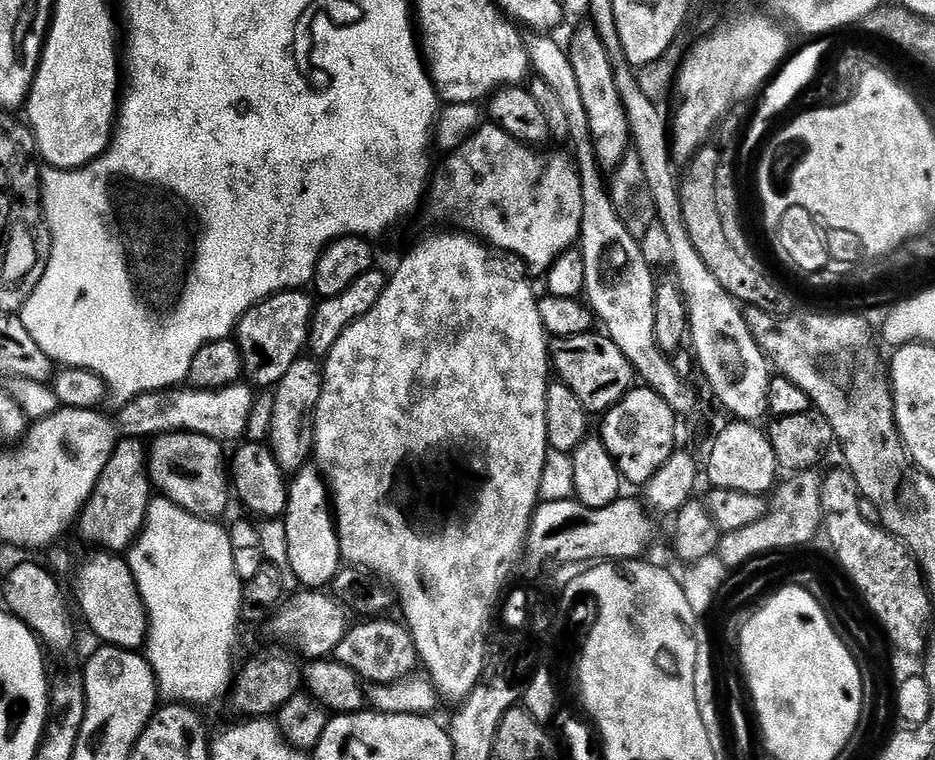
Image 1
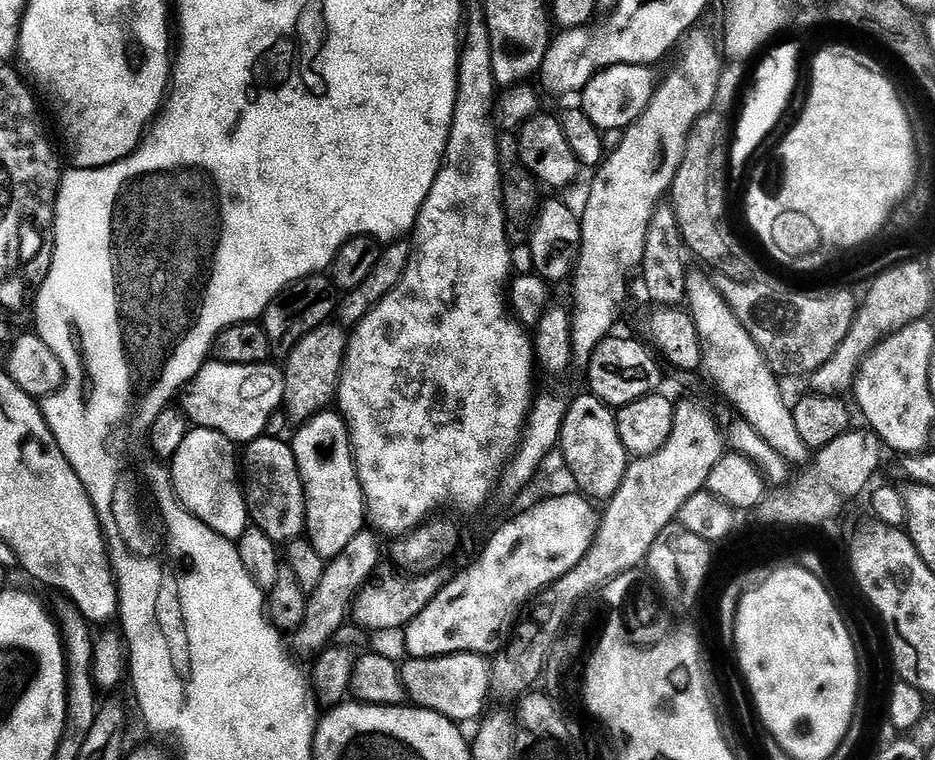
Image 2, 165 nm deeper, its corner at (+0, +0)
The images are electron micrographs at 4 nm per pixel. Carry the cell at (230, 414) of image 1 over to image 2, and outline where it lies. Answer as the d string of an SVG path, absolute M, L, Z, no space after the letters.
M215 358L209 359L187 385L186 411L197 428L221 432L237 446L247 446L252 440L269 431L268 423L284 402L284 369L275 363L231 364Z

